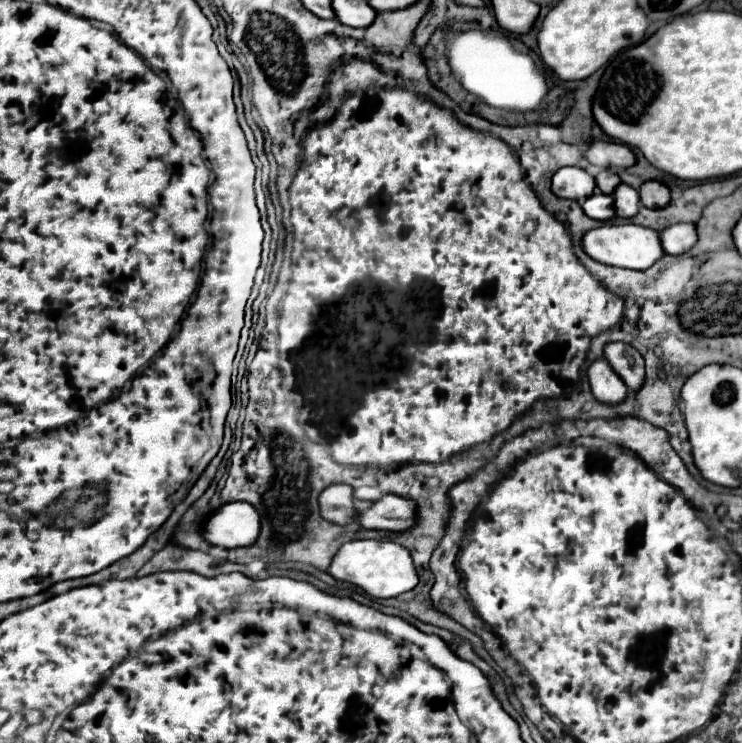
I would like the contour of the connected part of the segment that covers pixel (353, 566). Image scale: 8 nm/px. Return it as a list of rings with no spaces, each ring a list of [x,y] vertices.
[[[354,540],[344,544],[334,556],[328,574],[360,586],[372,598],[394,598],[418,584],[418,574],[414,570],[410,552],[390,540]]]

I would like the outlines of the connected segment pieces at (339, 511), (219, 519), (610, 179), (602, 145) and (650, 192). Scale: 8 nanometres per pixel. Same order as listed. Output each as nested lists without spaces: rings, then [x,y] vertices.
[[[332,484],[320,494],[320,512],[334,524],[354,522],[358,508],[354,504],[354,490],[348,484]]]
[[[230,502],[220,506],[204,528],[204,538],[212,546],[242,548],[252,546],[258,540],[260,518],[254,506],[246,502]]]
[[[602,170],[602,172],[596,176],[596,184],[598,184],[598,188],[600,188],[604,194],[612,194],[612,192],[618,188],[620,182],[622,182],[620,176],[614,174],[612,170]]]
[[[594,142],[584,156],[590,164],[600,168],[630,168],[636,164],[634,152],[616,142]]]
[[[650,180],[640,188],[640,200],[646,208],[664,208],[670,202],[670,190],[662,182]]]

